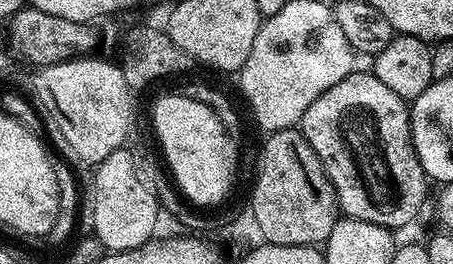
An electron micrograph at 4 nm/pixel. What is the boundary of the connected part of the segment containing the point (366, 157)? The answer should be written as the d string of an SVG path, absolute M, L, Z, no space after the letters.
M373 71L368 73L351 72L349 76L340 82L336 82L336 86L332 86L332 90L324 90L324 94L320 94L320 98L316 98L316 102L312 102L312 106L308 106L308 110L302 116L300 131L305 140L312 146L316 158L320 158L322 168L326 171L326 176L334 187L334 193L338 196L338 207L349 219L363 220L391 230L399 230L398 228L412 223L417 218L418 211L421 210L422 203L426 200L428 177L425 170L420 166L414 143L410 137L410 110L407 101L400 99L396 94L392 94L392 90L388 90L388 86L384 86L384 82L380 82L380 78L376 78Z

